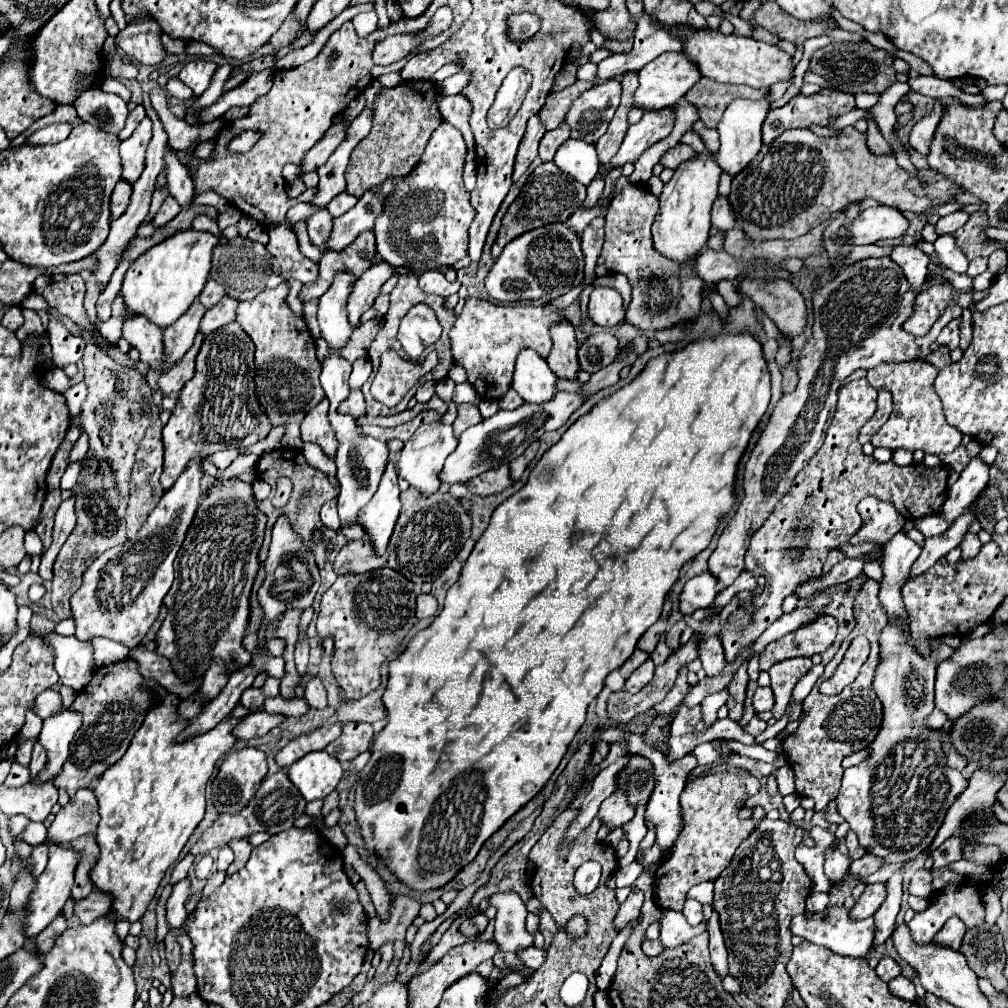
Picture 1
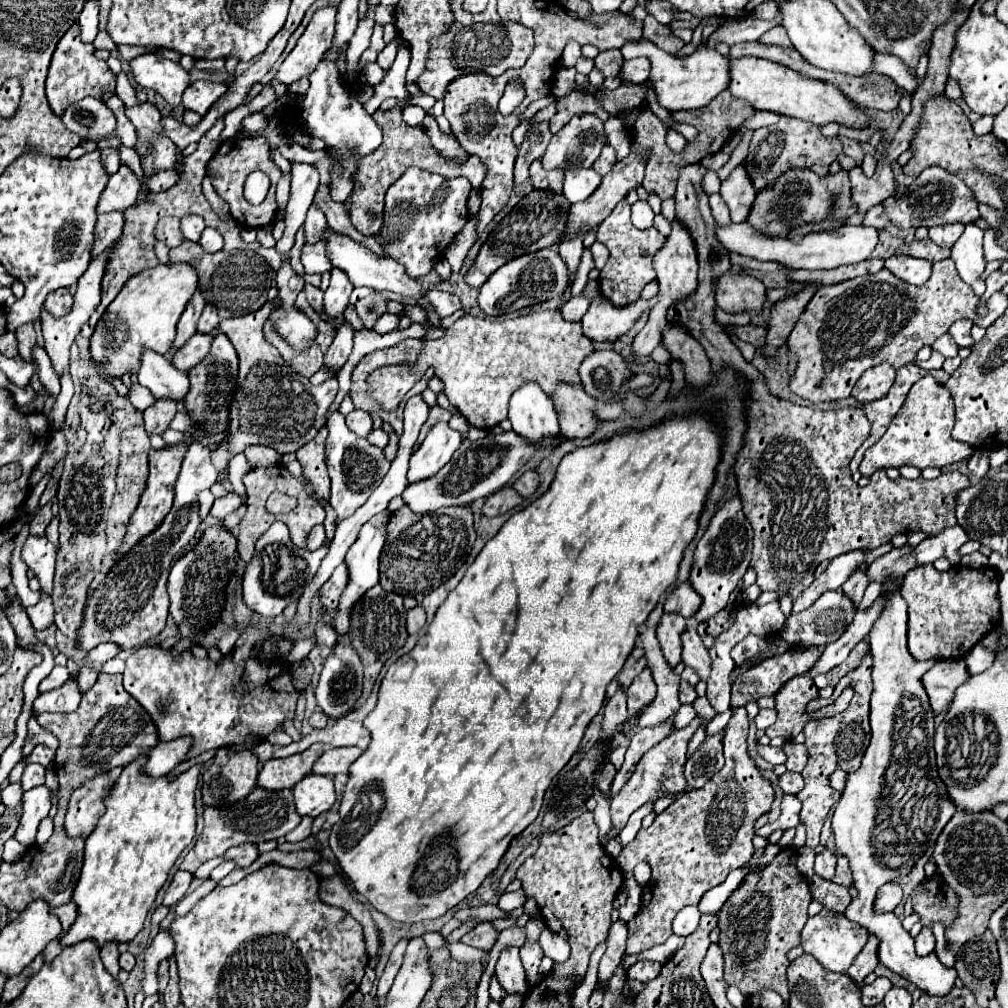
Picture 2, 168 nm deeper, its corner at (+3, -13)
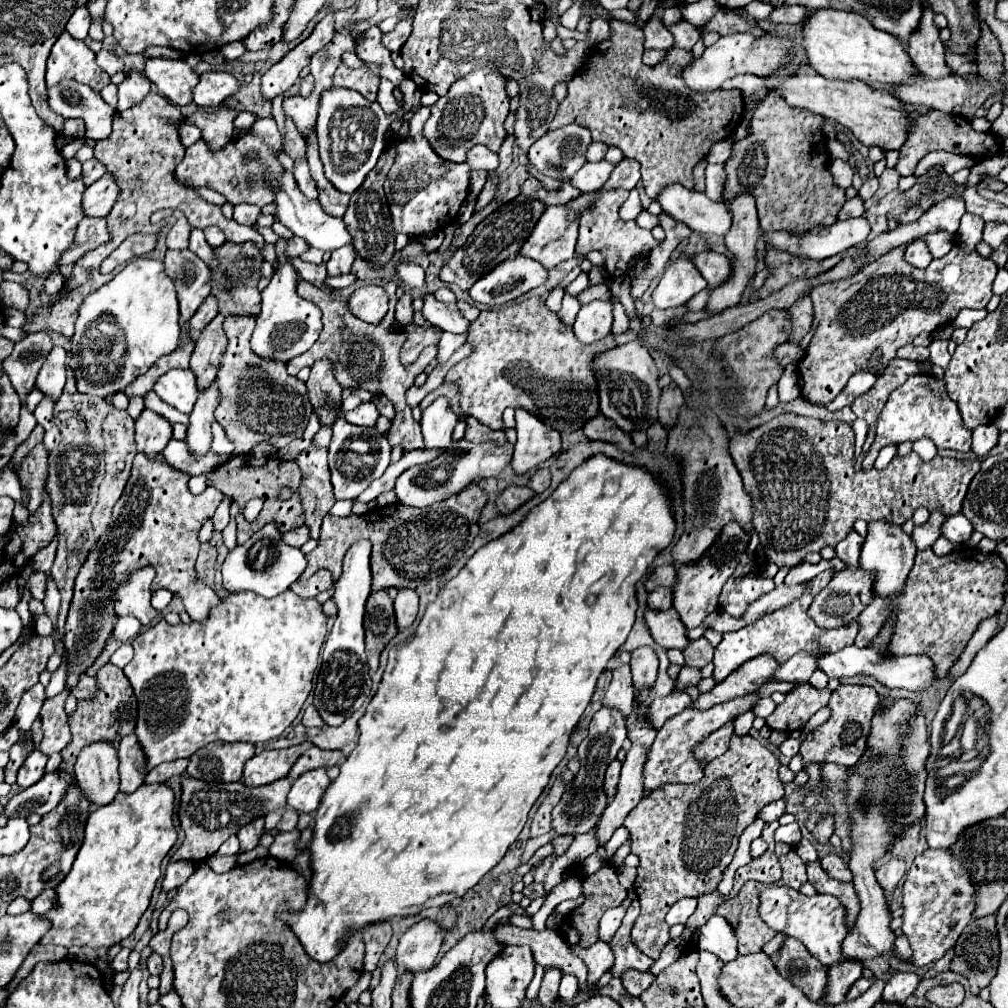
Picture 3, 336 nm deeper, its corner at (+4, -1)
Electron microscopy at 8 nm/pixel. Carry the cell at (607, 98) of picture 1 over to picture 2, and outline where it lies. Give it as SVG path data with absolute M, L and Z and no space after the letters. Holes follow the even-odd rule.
M576 115L560 129L542 155L544 169L588 169L604 143L604 123L596 115Z

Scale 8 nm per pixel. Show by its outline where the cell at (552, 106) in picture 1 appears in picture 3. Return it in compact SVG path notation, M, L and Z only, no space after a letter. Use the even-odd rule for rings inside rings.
M611 21L611 37L595 45L587 61L571 81L569 93L559 103L551 129L577 121L591 129L593 141L617 145L625 157L641 163L641 181L651 199L673 183L693 189L693 167L709 149L729 139L743 115L743 95L739 89L717 89L713 93L689 91L679 71L685 67L683 49L669 49L667 61L649 67L641 61L643 31L627 21Z

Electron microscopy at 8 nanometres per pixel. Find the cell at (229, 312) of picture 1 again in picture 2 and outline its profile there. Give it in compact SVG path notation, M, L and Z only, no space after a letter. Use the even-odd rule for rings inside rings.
M196 333L194 337L190 337L190 341L186 341L186 345L182 345L182 349L176 349L172 353L174 367L188 373L194 365L198 365L206 357L206 353L210 351L210 343L212 343L214 335L216 333L210 333L210 335Z

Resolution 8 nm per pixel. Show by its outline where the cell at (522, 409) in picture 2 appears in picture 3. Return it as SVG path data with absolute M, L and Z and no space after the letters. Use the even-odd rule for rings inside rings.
M515 409L515 421L517 421L517 443L513 453L513 469L515 473L525 473L557 451L561 451L561 439L559 431L551 425L545 425L539 417L535 417L527 409Z

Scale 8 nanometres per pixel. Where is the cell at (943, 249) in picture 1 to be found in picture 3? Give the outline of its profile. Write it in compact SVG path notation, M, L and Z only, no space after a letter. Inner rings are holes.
M965 213L961 217L961 227L957 231L959 247L967 253L973 253L977 243L983 241L983 227L985 227L985 221L981 221L981 217L973 217L973 215Z

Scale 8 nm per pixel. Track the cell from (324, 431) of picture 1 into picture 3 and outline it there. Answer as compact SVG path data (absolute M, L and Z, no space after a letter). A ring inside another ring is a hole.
M311 443L305 451L297 455L295 461L303 471L299 495L305 509L305 525L309 525L311 537L319 537L321 521L335 503L333 487L329 481L327 449Z

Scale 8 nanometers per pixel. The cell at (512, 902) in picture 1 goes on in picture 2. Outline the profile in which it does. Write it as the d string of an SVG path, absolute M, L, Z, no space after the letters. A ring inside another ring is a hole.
M510 947L510 949L504 949L500 959L498 959L498 965L496 965L496 977L498 977L498 983L500 987L514 995L522 995L526 997L530 987L526 983L526 973L524 973L524 967L522 967L522 961L520 961L520 955L518 955L518 949L516 947Z

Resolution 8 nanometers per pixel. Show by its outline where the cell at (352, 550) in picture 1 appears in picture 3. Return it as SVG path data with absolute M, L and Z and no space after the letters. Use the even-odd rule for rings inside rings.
M321 569L317 571L313 577L309 577L307 581L297 581L291 585L291 591L297 593L299 597L307 599L307 597L315 597L323 591L329 591L333 587L333 573L329 569Z

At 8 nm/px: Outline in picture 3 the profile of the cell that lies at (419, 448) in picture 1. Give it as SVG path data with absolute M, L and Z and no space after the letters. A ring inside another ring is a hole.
M445 397L435 399L421 419L421 431L425 447L447 447L453 441L453 429L457 425L457 415L451 411Z

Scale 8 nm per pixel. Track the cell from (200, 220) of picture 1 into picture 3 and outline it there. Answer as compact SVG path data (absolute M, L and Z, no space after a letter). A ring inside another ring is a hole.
M209 227L209 229L205 229L205 239L207 239L207 243L209 243L211 247L219 247L219 245L225 243L225 235L223 235L223 231L221 231L219 227Z

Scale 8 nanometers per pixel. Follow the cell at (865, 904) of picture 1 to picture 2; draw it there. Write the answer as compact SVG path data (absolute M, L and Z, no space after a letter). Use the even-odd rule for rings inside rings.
M886 883L878 889L878 897L874 903L874 909L884 913L884 911L894 911L894 907L902 899L902 887L898 883Z

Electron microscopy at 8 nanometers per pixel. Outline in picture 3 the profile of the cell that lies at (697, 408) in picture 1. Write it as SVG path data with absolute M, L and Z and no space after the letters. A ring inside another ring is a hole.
M597 453L575 467L571 475L543 503L533 507L517 527L479 547L465 567L443 585L437 599L427 605L415 635L391 647L379 689L367 705L365 715L359 719L359 741L341 763L339 777L327 787L321 805L315 811L315 835L309 845L313 867L309 901L303 913L285 915L285 921L293 925L293 931L305 945L309 957L315 961L331 961L337 949L341 949L337 943L343 943L355 929L389 917L415 915L427 907L443 907L449 901L463 897L501 861L509 845L519 837L527 815L549 783L553 769L565 757L569 737L595 693L599 675L605 671L611 655L625 643L635 623L639 607L635 593L637 581L647 575L653 559L673 541L673 537L675 515L667 483L647 467L629 465Z

